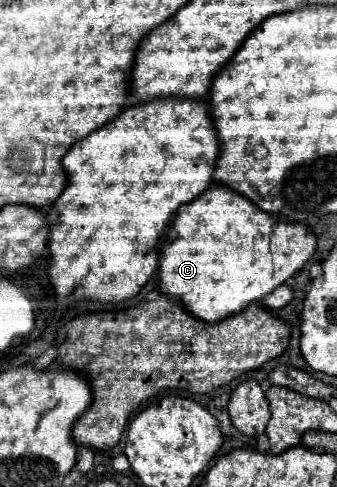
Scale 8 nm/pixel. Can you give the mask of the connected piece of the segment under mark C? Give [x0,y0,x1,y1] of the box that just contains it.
[159,184,317,322]

